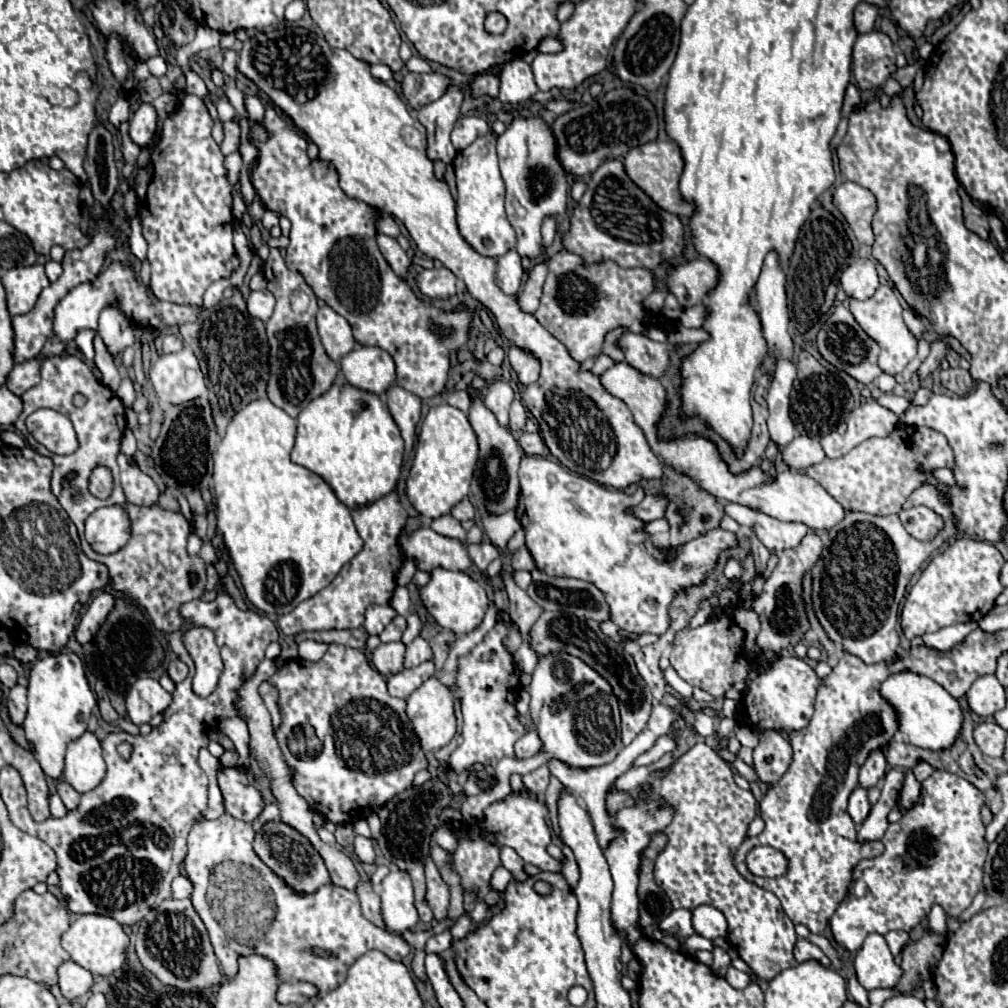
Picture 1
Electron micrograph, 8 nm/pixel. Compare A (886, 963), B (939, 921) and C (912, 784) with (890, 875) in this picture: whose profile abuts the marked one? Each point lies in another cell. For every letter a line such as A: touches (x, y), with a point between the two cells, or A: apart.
A: touches (866, 937)
B: touches (940, 906)
C: touches (918, 799)

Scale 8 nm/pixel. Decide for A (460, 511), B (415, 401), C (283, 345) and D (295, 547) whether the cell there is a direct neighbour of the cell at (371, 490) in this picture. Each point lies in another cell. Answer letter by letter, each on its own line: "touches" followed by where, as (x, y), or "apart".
A: apart
B: touches (395, 423)
C: touches (315, 399)
D: touches (317, 475)

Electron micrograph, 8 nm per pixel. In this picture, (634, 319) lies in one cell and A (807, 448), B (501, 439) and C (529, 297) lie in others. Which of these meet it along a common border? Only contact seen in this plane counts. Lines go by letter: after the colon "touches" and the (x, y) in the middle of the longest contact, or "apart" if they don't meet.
A: apart
B: apart
C: touches (542, 287)

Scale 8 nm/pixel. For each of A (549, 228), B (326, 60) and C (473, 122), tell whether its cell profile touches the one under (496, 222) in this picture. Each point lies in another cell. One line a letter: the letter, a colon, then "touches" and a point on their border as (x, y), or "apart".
A: apart
B: touches (465, 239)
C: touches (473, 140)

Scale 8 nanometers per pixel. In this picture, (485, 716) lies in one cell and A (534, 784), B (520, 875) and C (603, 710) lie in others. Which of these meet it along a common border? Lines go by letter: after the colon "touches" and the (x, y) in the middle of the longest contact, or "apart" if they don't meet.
A: apart
B: apart
C: touches (504, 757)

